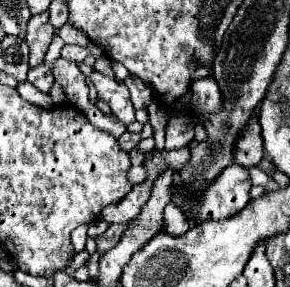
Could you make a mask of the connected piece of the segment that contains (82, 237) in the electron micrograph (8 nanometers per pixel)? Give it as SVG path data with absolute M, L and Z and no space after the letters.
M80 224L80 226L74 228L72 234L70 234L70 240L72 240L72 246L74 246L76 252L84 250L84 246L86 246L86 232L88 232L88 226L90 226L90 224Z

